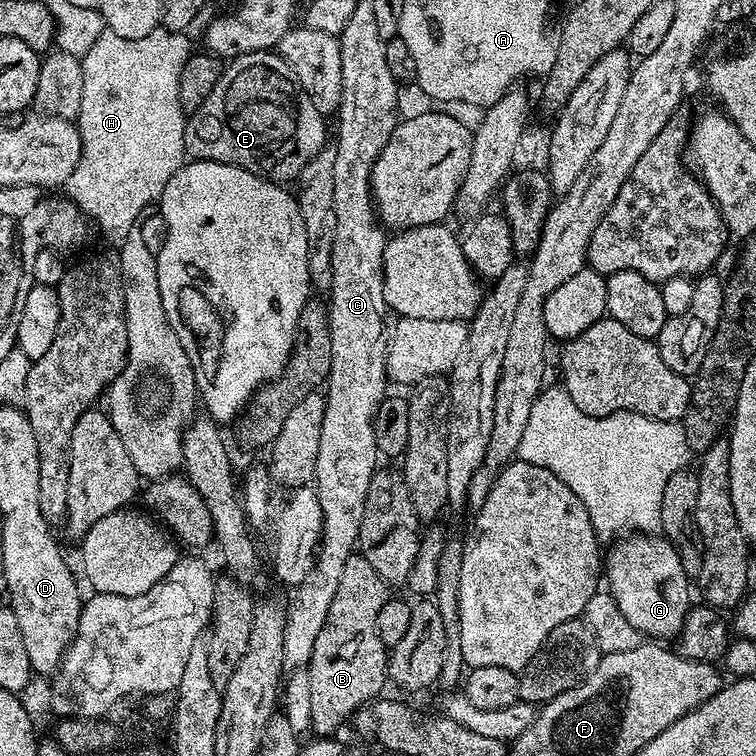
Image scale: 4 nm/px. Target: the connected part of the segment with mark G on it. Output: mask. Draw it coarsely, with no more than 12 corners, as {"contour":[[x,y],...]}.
{"contour":[[625,534],[606,588],[641,637],[679,637],[693,601],[676,544]]}

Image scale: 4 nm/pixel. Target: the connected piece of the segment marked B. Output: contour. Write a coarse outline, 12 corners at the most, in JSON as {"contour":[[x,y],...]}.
{"contour":[[346,558],[306,665],[328,738],[386,685],[389,585]]}

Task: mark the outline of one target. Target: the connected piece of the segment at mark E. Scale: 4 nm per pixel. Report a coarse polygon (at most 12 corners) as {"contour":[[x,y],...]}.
{"contour":[[276,50],[231,57],[185,153],[295,181],[330,128]]}

